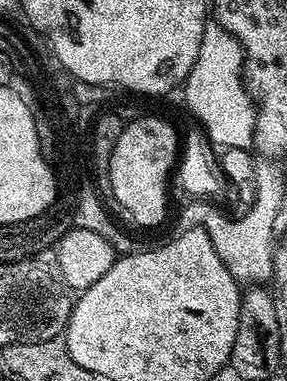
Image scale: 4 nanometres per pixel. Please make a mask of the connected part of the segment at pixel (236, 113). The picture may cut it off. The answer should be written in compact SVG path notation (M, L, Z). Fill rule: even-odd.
M208 21L205 25L197 61L193 61L193 69L189 69L182 91L188 109L195 114L194 122L206 132L216 148L250 148L254 144L256 105L243 81L243 50L220 23Z

